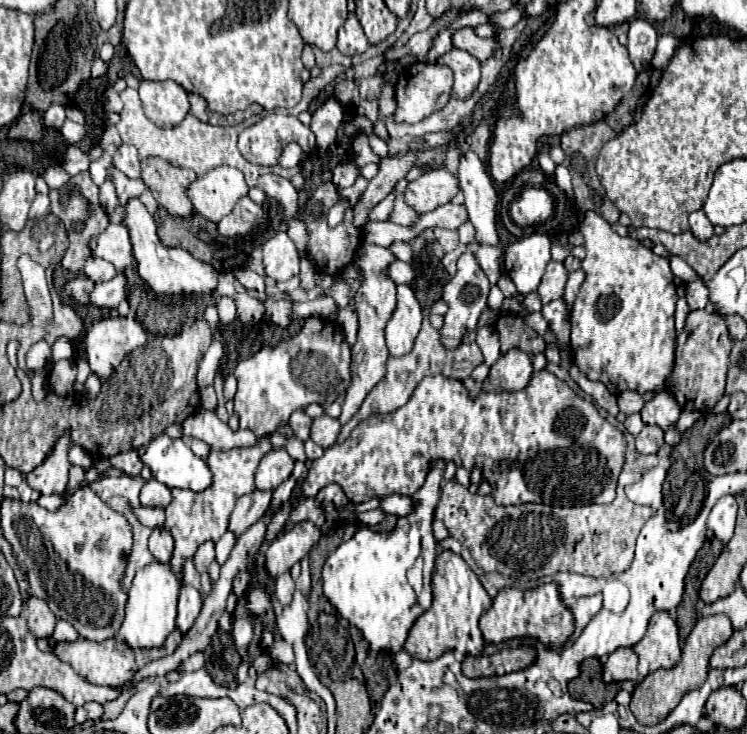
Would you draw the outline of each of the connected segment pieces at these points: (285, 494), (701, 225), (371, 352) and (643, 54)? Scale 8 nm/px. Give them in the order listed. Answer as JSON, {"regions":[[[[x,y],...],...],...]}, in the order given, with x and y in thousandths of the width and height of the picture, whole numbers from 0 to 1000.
{"regions":[[[[388,647],[378,661],[372,661],[372,663],[369,663],[369,669],[367,669],[367,677],[364,677],[361,691],[375,691],[375,685],[378,685],[378,683],[383,683],[383,680],[391,674],[394,661],[396,661],[396,650],[394,650],[394,647]]],[[[929,287],[924,290],[924,315],[937,326],[948,326],[953,317],[956,317],[956,307],[948,301],[948,296],[942,293],[942,287]]],[[[487,331],[482,337],[482,342],[477,342],[477,350],[474,350],[474,361],[485,366],[487,383],[485,383],[485,391],[479,394],[479,399],[475,402],[479,462],[471,473],[471,497],[469,497],[471,519],[469,519],[466,533],[463,533],[463,544],[458,549],[458,565],[452,568],[452,574],[458,579],[474,568],[474,563],[482,557],[487,541],[495,535],[495,530],[517,508],[519,473],[514,467],[514,446],[530,421],[530,388],[527,388],[527,383],[519,383],[519,377],[514,377],[514,366],[519,366],[519,361],[525,361],[525,356],[530,356],[530,350],[522,339],[509,337],[509,334],[493,334],[493,331]]],[[[846,26],[841,40],[841,72],[854,97],[870,91],[870,80],[878,67],[878,40],[862,26]]]]}

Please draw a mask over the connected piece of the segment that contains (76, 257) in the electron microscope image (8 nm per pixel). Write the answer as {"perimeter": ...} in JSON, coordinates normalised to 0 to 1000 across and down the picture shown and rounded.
{"perimeter":[[[110,233],[99,241],[94,241],[94,247],[80,255],[80,257],[70,257],[67,260],[67,287],[83,298],[91,323],[94,323],[94,334],[91,342],[83,353],[83,364],[88,364],[94,372],[107,372],[110,361],[115,356],[115,350],[123,347],[126,337],[129,337],[129,320],[142,312],[145,307],[145,293],[139,290],[139,285],[134,285],[134,274],[131,274],[131,252],[123,249],[118,233]]]}

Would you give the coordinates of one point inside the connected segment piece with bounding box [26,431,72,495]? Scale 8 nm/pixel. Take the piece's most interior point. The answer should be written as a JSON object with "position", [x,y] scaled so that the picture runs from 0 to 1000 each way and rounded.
{"position":[68,650]}

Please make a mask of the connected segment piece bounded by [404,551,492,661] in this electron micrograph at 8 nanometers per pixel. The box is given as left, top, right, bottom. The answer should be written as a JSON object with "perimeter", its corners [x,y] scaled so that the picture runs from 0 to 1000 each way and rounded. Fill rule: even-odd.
{"perimeter":[[[592,751],[584,759],[581,781],[578,781],[578,811],[581,811],[578,827],[568,832],[549,857],[549,865],[541,876],[541,887],[562,901],[581,901],[597,887],[643,892],[648,881],[648,871],[640,846],[645,835],[656,830],[659,816],[643,797],[637,781],[624,770],[624,764],[616,756],[605,751]]]}

